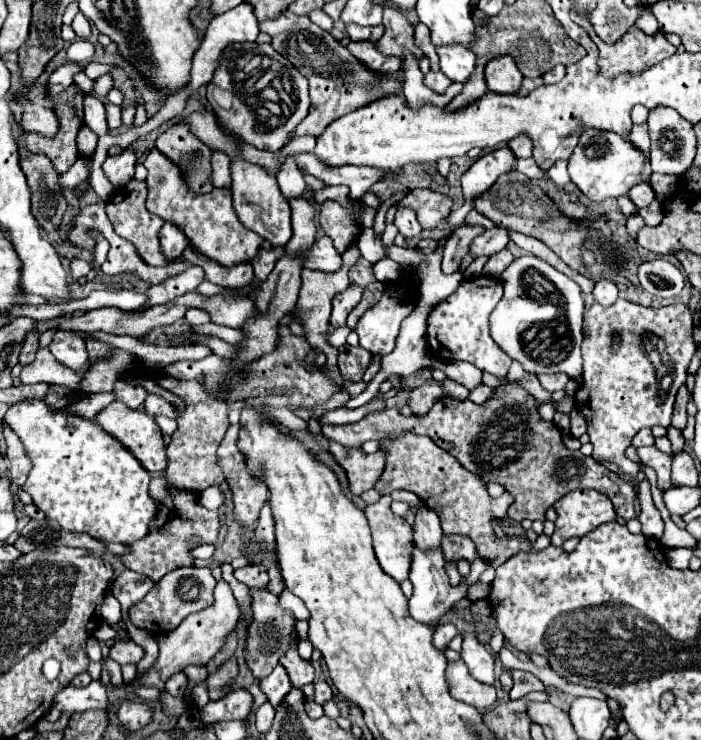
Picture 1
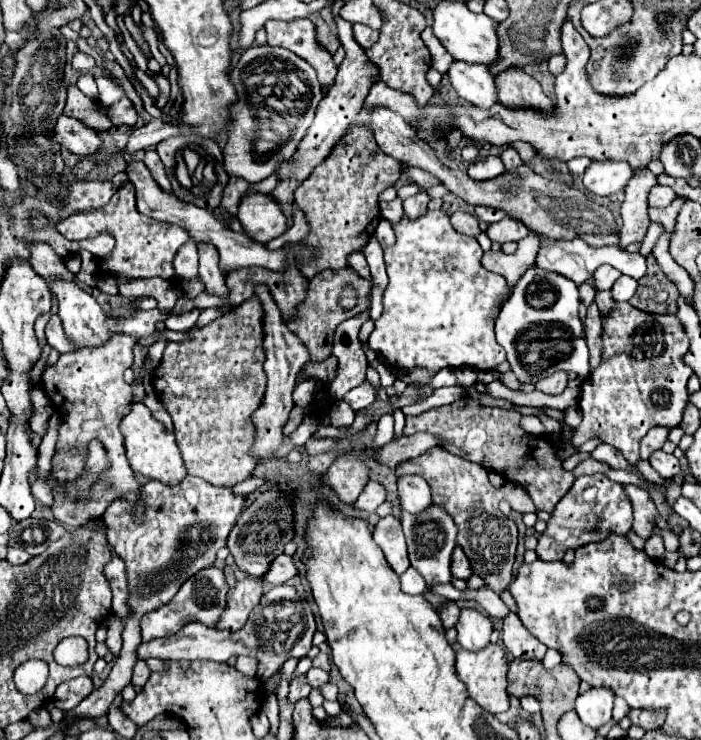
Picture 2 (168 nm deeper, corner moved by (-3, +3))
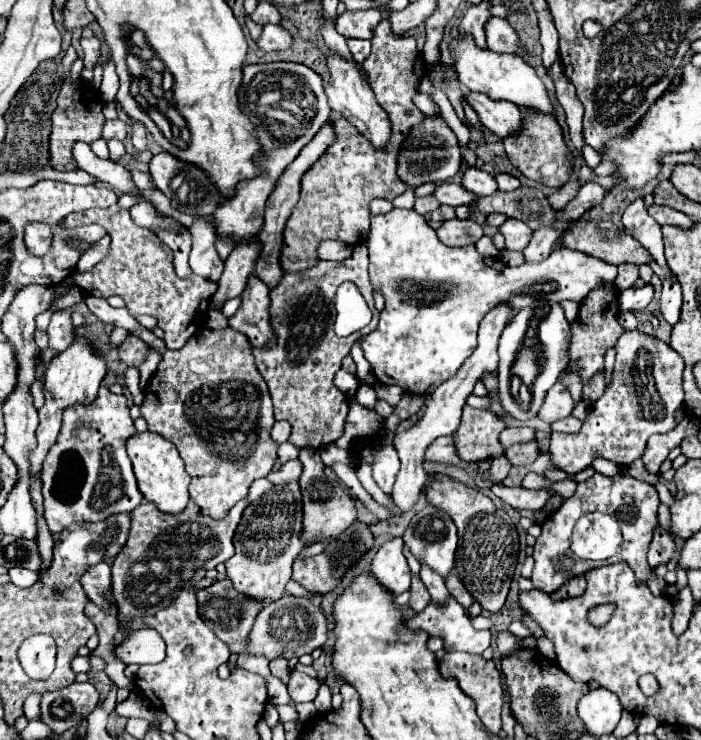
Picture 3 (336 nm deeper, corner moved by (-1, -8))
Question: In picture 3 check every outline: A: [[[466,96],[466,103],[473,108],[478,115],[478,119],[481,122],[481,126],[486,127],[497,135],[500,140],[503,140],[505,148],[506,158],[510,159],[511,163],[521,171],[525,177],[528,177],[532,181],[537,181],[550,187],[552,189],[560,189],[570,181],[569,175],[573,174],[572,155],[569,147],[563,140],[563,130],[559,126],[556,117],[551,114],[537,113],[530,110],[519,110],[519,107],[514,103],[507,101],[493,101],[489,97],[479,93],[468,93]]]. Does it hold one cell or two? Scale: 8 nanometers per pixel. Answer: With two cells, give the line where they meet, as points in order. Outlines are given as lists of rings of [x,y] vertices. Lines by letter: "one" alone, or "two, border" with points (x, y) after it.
A: two, border (522, 110), (521, 130), (517, 134), (510, 134), (503, 140)

